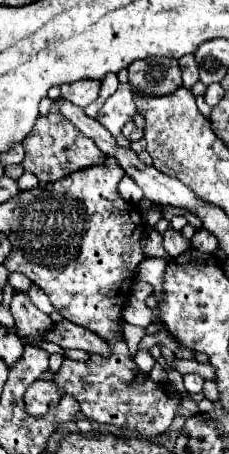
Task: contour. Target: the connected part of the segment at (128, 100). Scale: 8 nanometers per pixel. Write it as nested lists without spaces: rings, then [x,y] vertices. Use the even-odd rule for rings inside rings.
[[[120,84],[118,90],[104,102],[102,110],[98,112],[100,124],[114,136],[116,144],[126,150],[130,150],[130,140],[122,136],[122,126],[130,122],[134,114],[136,114],[136,104],[130,84]]]

